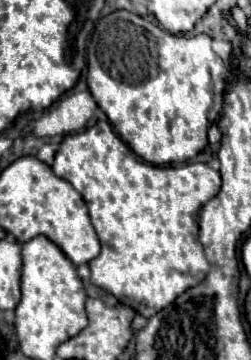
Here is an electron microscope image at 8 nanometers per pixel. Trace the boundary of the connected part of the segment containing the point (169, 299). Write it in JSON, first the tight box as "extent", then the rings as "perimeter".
{"extent":[52,122,220,318],"perimeter":[[[98,122],[82,134],[68,134],[60,142],[52,170],[68,180],[86,200],[92,226],[100,238],[102,252],[88,264],[92,282],[118,298],[118,302],[134,308],[144,318],[170,306],[184,290],[204,280],[210,264],[198,240],[198,212],[218,192],[220,174],[202,162],[180,166],[144,164],[140,158],[112,132],[108,122]]]}

